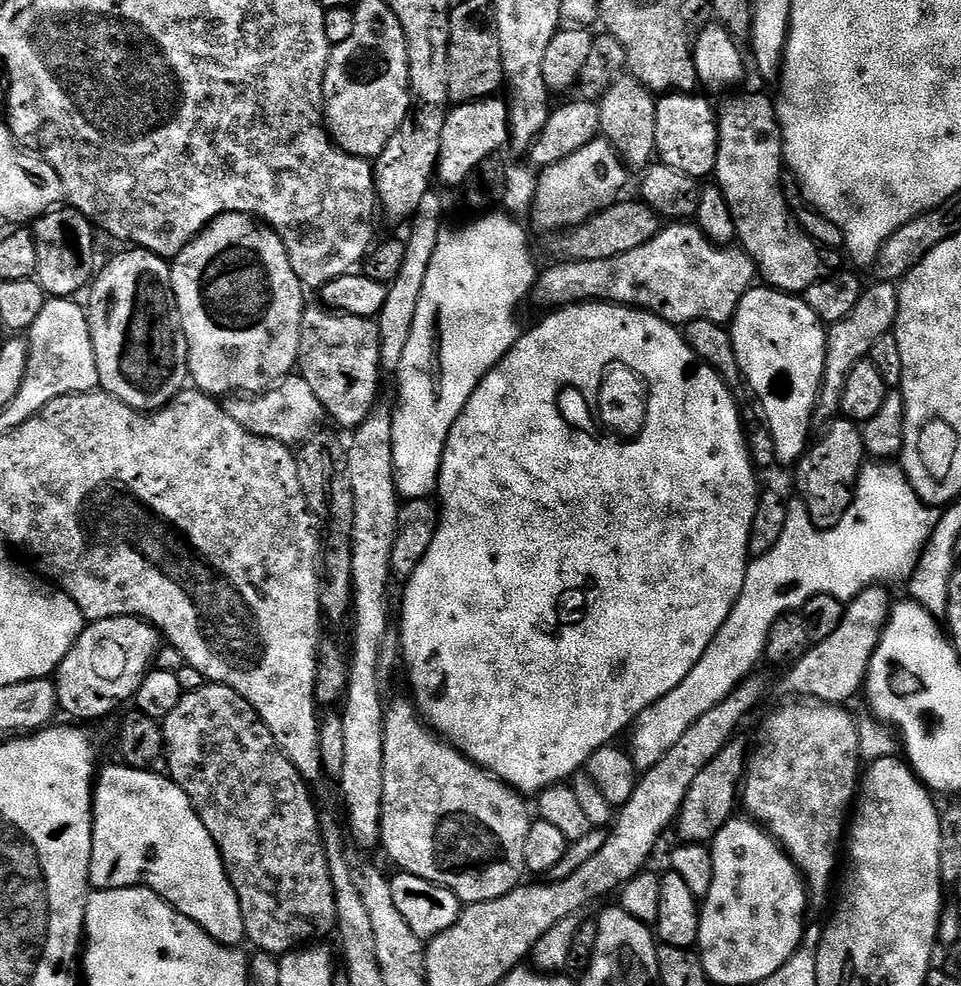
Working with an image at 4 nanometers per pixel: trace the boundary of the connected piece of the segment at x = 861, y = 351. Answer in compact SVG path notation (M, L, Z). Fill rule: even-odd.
M872 282L864 289L858 298L854 310L842 318L842 322L831 325L827 329L826 362L824 363L824 377L820 383L820 396L816 400L817 421L828 422L840 412L842 390L846 390L846 378L850 378L850 370L858 366L858 362L868 359L870 350L882 334L893 331L898 318L898 298L900 289L892 282Z

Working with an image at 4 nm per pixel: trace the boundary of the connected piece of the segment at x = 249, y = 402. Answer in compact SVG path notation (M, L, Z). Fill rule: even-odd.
M289 374L266 392L249 395L247 398L228 398L223 401L223 410L250 434L277 440L289 446L303 445L326 420L322 402L310 390L310 386L299 374Z

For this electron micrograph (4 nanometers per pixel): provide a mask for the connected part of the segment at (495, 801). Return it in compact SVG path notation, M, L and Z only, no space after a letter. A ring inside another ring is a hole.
M405 698L405 700L396 700L387 705L384 710L384 769L382 770L382 826L380 827L380 844L384 852L393 860L397 865L395 866L399 871L409 872L414 874L418 878L426 878L430 882L434 882L438 886L446 886L451 892L459 898L461 905L467 906L470 904L477 904L478 902L486 902L487 900L493 900L494 898L502 898L506 893L512 892L521 883L522 877L525 875L526 869L524 863L526 862L526 834L530 834L530 826L534 823L533 817L528 817L528 808L530 812L530 804L527 804L525 797L521 793L517 792L515 788L509 788L503 780L500 780L497 776L480 767L480 765L469 760L468 757L463 756L457 748L452 744L449 744L447 740L441 738L439 735L433 733L432 729L424 723L415 703L411 699Z

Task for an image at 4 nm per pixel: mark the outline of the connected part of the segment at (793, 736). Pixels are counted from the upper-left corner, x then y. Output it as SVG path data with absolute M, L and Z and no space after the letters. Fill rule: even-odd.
M819 702L788 703L792 704L770 713L760 728L760 745L751 749L742 781L742 808L780 843L780 847L796 863L811 899L824 900L832 888L836 855L839 852L841 855L846 821L862 779L860 729L858 720L847 712L847 707Z

